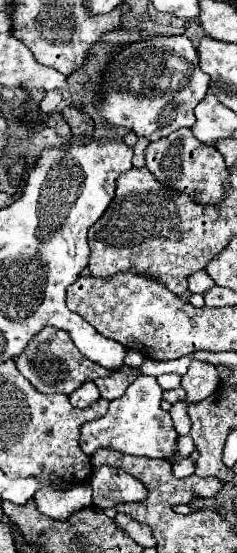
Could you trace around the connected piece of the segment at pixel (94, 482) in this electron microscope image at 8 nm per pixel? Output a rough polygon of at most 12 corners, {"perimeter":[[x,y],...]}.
{"perimeter":[[112,466],[94,470],[94,506],[146,498],[140,480]]}

